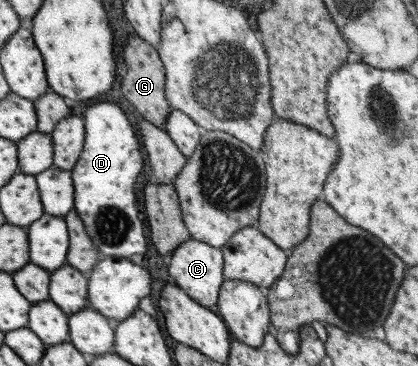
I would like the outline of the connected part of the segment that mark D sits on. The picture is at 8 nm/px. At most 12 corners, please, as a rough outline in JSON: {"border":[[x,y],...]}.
{"border":[[115,103],[83,113],[73,209],[103,258],[143,254],[140,143]]}

